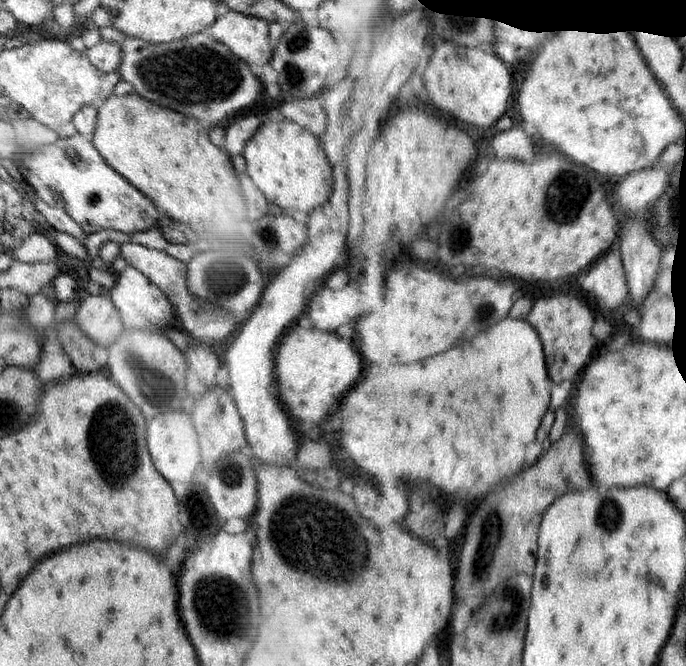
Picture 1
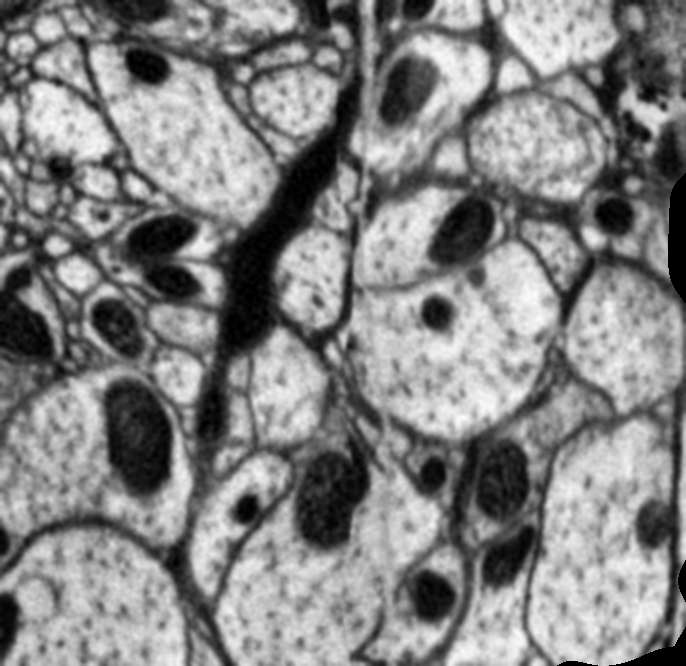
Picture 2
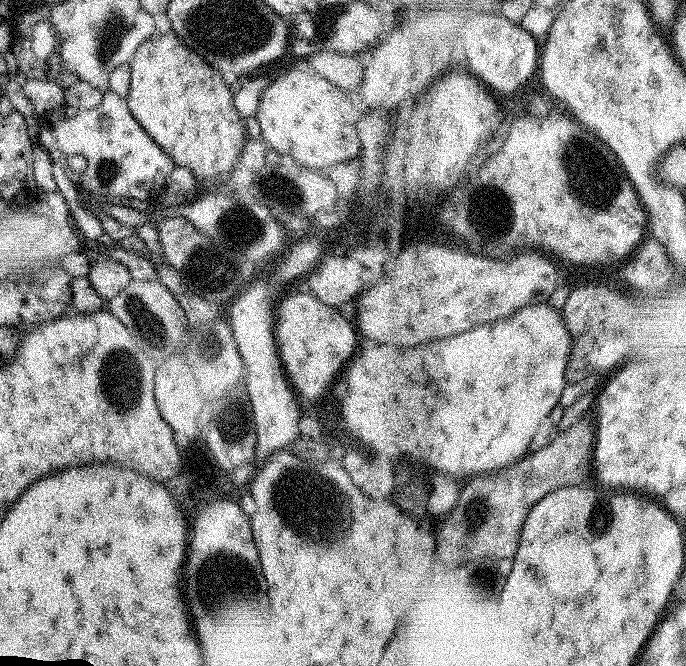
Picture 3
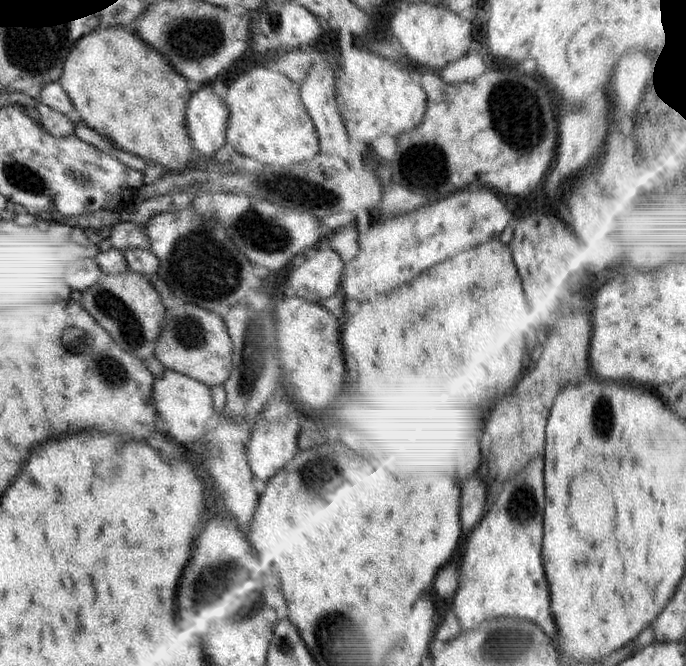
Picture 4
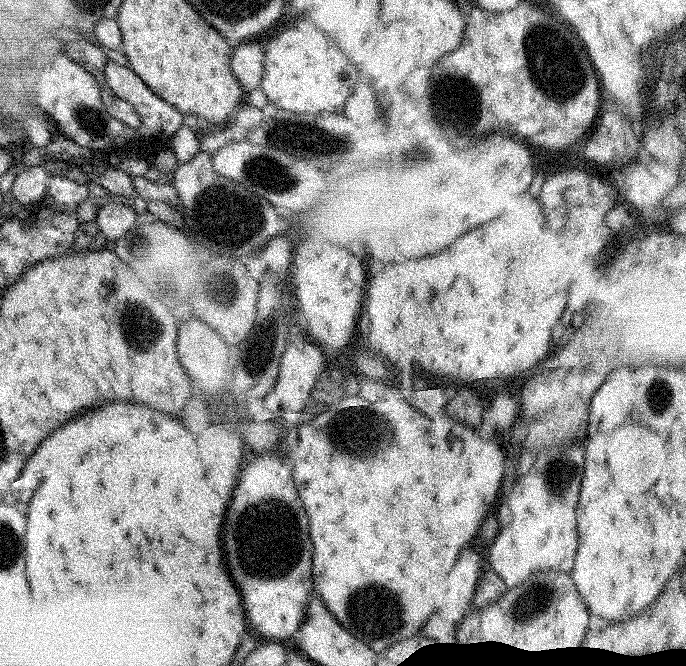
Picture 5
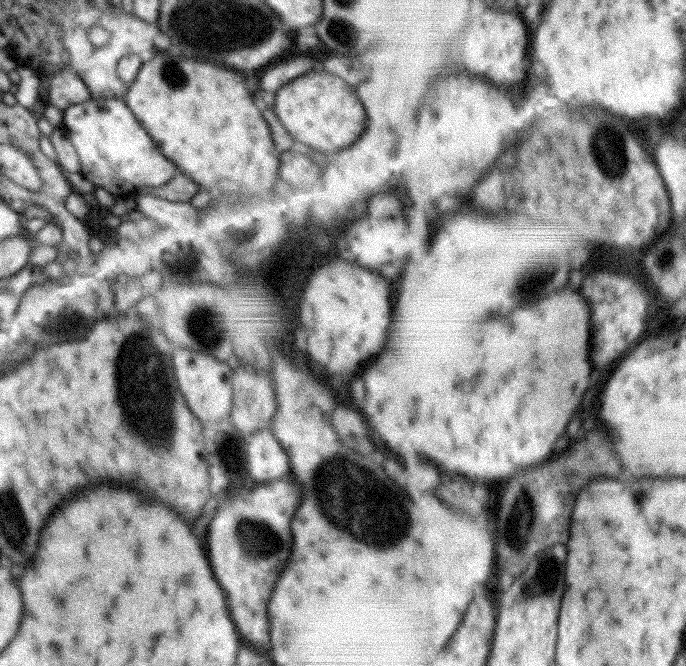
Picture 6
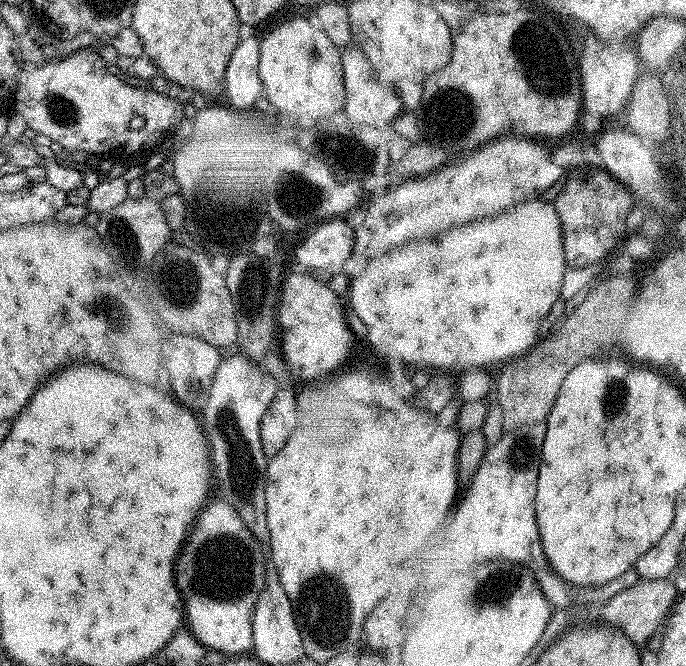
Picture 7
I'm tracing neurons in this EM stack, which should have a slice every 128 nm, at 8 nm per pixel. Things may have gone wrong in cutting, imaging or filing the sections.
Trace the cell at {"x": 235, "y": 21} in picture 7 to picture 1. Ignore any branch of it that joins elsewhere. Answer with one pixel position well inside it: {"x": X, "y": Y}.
{"x": 165, "y": 155}

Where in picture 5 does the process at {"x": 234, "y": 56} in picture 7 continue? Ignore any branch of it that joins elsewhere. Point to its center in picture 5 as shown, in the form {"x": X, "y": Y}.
{"x": 248, "y": 59}

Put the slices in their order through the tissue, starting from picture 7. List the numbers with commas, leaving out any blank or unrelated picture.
7, 4, 5, 3, 1, 6, 2

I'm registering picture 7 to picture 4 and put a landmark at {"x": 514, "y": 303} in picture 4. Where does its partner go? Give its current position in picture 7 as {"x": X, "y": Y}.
{"x": 551, "y": 268}

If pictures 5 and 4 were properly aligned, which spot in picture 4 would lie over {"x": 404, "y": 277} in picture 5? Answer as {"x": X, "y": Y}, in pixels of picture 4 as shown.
{"x": 381, "y": 326}

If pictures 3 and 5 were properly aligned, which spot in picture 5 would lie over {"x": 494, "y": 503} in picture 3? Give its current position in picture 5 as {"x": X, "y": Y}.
{"x": 555, "y": 411}

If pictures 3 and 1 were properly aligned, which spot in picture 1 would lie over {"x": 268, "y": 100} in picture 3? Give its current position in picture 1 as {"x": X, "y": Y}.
{"x": 254, "y": 150}

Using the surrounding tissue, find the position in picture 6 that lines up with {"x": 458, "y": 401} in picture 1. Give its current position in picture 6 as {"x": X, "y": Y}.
{"x": 476, "y": 375}

